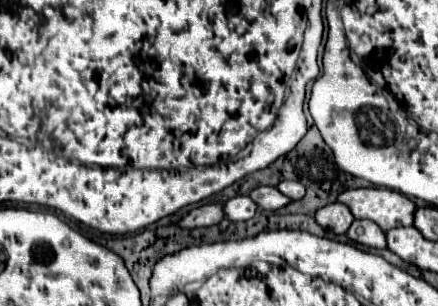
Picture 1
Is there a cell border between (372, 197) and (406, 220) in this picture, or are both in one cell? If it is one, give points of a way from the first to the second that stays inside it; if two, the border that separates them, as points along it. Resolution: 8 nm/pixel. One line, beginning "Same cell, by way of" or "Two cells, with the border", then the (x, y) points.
Same cell, by way of (386, 197)

